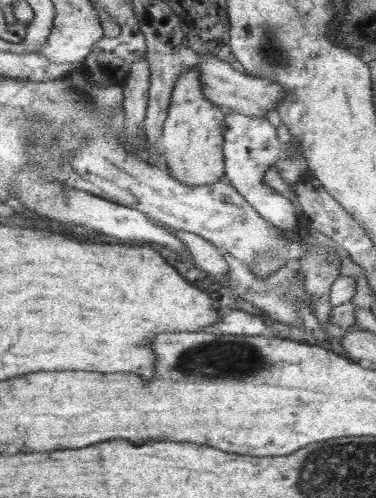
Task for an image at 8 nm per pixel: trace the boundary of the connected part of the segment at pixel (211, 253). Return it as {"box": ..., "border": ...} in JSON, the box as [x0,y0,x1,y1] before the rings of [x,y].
{"box":[149,218,229,277],"border":[[[149,218],[154,224],[159,224],[165,228],[170,234],[177,236],[186,246],[189,253],[194,256],[194,264],[204,272],[210,273],[212,276],[225,277],[229,276],[229,264],[226,264],[221,251],[208,240],[204,240],[201,236],[185,230],[176,230],[162,224],[159,220]]]}

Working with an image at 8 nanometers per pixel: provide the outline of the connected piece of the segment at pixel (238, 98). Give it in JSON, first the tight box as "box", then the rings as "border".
{"box":[194,55,287,117],"border":[[[203,55],[194,65],[199,70],[202,94],[210,102],[228,111],[236,111],[251,117],[265,117],[269,110],[275,110],[278,107],[277,104],[281,103],[283,96],[287,93],[281,84],[240,72],[236,70],[236,65],[233,66],[214,55]]]}

